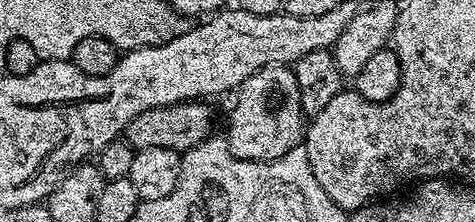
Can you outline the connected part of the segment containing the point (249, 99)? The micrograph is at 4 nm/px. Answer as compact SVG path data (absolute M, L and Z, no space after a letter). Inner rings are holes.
M288 64L268 65L235 90L237 102L229 113L227 140L231 155L244 161L278 161L302 144L307 118L299 99L299 83Z

